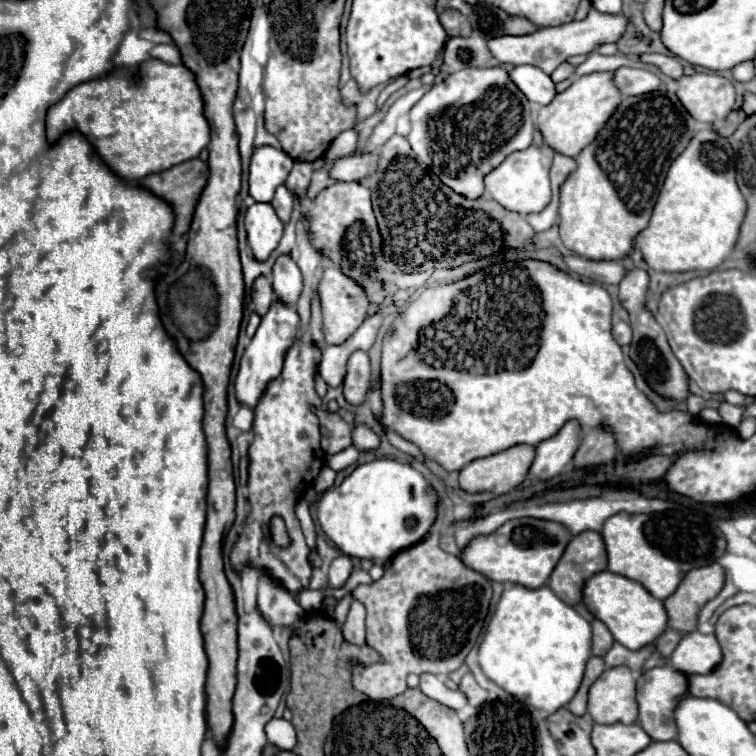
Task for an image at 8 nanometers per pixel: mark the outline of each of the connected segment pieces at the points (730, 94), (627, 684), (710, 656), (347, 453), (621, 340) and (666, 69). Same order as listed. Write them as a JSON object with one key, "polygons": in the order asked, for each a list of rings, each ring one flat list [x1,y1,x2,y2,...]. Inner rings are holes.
{"polygons":[[[716,73,682,75,676,95,696,121,710,125,726,119,736,103,734,85]],[[628,667,606,669,590,687,588,713,594,723,634,723,638,719,636,679]],[[698,631,686,633,670,655,674,669,686,675,704,675,712,671,722,659,716,635,702,635]],[[348,447,348,449,344,449,344,451,336,453,336,455,328,455,326,457,326,465,330,469,334,469,334,471,342,471,348,465,356,463,356,459,358,459,358,449,356,447]],[[616,321,616,323,612,325,612,335,614,335,614,339,618,341,618,345,628,345,628,343,632,341,632,329,630,329,630,325,624,323,624,321]],[[656,53,646,55,646,57,650,57,650,59,648,59,648,63,656,65,664,75,674,77,674,79,682,75,682,65,678,63,678,59,676,59,676,57,664,57,664,55,656,55]]]}

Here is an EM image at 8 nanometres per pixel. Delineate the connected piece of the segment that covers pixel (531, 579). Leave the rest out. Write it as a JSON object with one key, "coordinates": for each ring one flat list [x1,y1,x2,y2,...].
{"coordinates":[[526,517,504,523,498,531,494,531,488,537,472,539,472,543,462,551,460,559,468,567,472,567,474,571,482,573,492,581,514,583,528,589,540,589,548,583,550,573,554,571,556,563,560,561,570,541,572,541,572,533,562,523]]}

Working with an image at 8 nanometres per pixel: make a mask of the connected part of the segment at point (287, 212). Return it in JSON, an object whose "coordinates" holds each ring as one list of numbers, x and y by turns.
{"coordinates":[[282,185,282,187,278,187,278,191,276,191,276,195,274,195,274,199,272,199,272,207,274,207,274,211,276,211,276,215,280,217,280,221,286,225,288,221,290,221,290,217,292,217,292,207,294,207,294,199,292,199,292,195,290,195,290,191]]}

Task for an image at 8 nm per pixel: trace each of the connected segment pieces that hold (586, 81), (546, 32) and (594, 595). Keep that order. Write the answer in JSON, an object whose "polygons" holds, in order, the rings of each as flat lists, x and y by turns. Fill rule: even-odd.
{"polygons":[[[590,73,584,77,574,79,574,83,564,91,558,93,550,105,542,107,538,111,536,125,540,127,546,145,550,145,554,151,576,157,596,135,600,133,600,127,612,117,612,111,620,105,620,91,616,91,616,83,612,83,612,73]],[[592,7,588,11,586,19,582,19,582,21,572,21,572,23,566,23,560,27,544,27,532,35,522,35,522,37,512,37,512,35,494,37,488,41,488,49,498,63,504,63,504,65,528,63,528,65,534,65,550,75,568,57,586,55,586,53,596,51,602,43,618,41,624,35,626,25,628,25,628,17,624,13,610,15,610,13,600,13]],[[610,571,596,573,592,579,586,581,584,605,594,617,598,617,610,629,610,633,618,643,634,651,652,645,668,629,668,615,664,609,664,601,650,595,638,581,632,581,628,577]]]}

